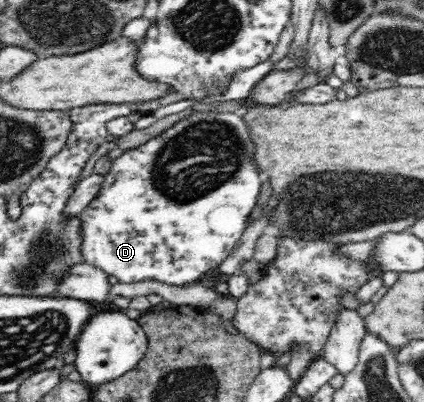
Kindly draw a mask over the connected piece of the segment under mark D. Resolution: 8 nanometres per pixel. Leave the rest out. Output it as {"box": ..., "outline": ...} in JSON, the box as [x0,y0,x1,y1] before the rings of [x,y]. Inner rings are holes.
{"box":[80,112,259,286],"outline":[[[193,112],[161,136],[145,141],[115,158],[96,198],[80,214],[86,263],[115,276],[121,283],[156,280],[185,286],[219,267],[241,240],[259,196],[259,176],[251,164],[254,150],[241,113]]]}

